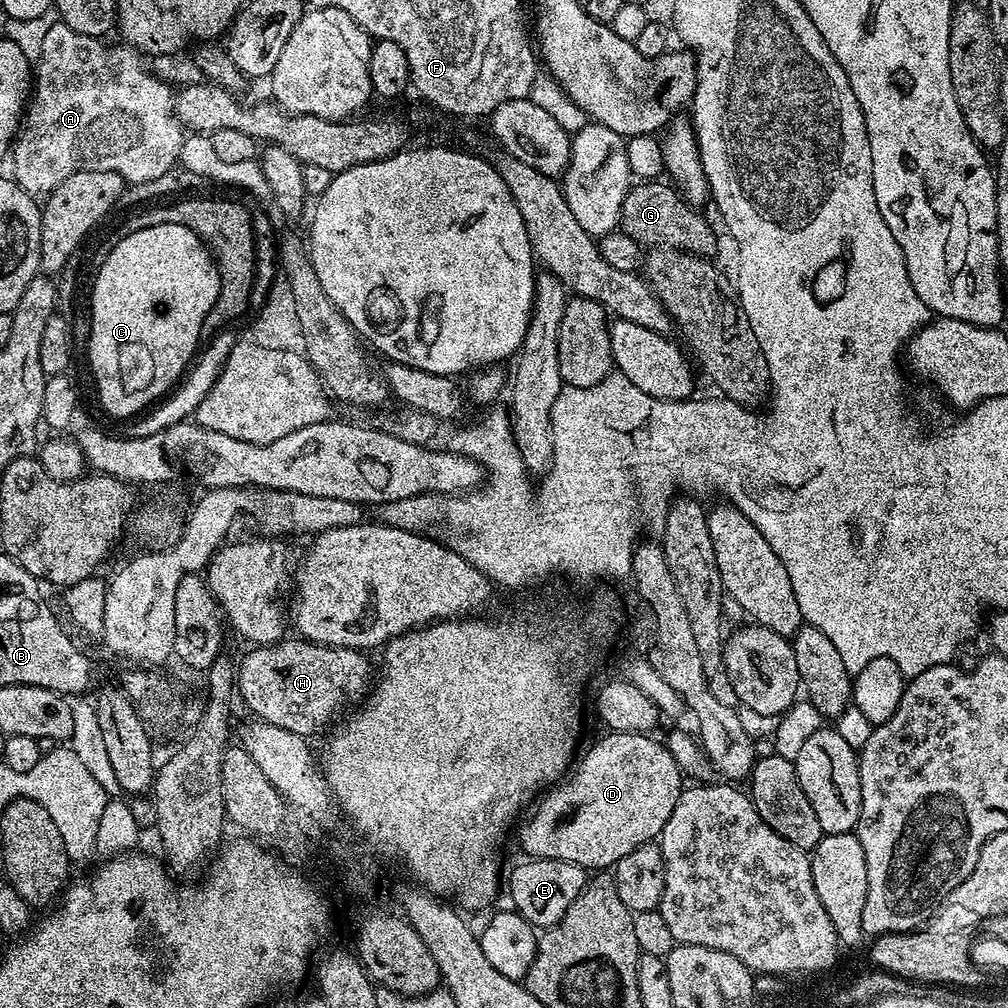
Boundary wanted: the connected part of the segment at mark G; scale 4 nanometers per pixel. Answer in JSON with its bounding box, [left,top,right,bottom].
[619,180,716,257]

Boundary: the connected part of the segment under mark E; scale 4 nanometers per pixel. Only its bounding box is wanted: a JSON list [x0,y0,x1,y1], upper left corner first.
[506,858,589,930]

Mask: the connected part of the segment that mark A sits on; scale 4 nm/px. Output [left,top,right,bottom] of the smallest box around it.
[10,22,186,192]

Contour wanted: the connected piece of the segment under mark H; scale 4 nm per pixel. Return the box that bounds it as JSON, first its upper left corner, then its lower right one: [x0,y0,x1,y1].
[237,638,374,738]

